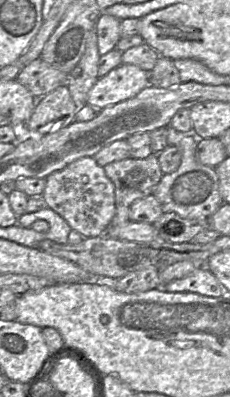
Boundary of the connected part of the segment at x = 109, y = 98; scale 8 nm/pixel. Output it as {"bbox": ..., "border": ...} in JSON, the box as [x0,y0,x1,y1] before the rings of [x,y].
{"bbox":[87,64,150,110],"border":[[[121,64],[99,77],[87,95],[87,105],[101,110],[135,97],[150,84],[150,72],[132,64]]]}

